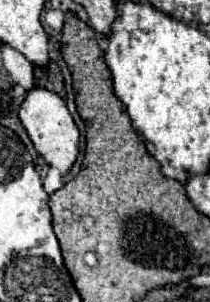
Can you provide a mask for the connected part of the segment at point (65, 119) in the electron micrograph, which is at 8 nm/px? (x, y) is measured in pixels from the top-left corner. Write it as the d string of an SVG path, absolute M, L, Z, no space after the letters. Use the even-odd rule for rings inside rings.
M33 88L27 92L19 108L19 120L27 130L35 150L45 158L45 162L49 166L55 166L61 174L65 174L77 160L77 152L79 152L79 130L65 102L55 92L49 92L45 88Z

